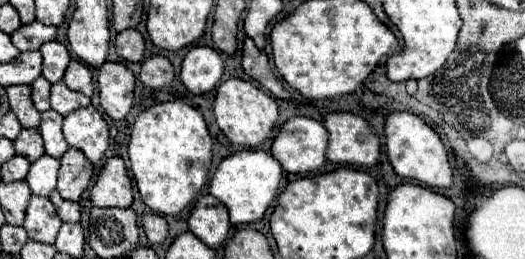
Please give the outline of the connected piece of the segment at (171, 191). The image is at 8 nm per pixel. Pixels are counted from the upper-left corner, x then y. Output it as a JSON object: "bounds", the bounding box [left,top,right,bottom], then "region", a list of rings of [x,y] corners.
{"bounds":[128,100,212,214],"region":[[[180,100],[162,102],[150,106],[136,118],[128,142],[128,158],[142,202],[152,212],[178,214],[196,198],[208,180],[212,138],[198,110]]]}

